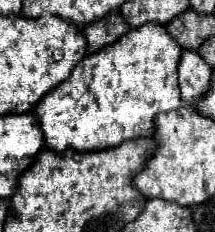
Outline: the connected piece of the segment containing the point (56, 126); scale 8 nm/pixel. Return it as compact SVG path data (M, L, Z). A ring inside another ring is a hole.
M149 22L129 30L111 46L87 54L73 68L71 76L35 106L47 146L55 152L67 148L93 152L119 146L131 138L151 136L155 130L155 116L181 106L177 82L181 52L183 48L159 22Z

